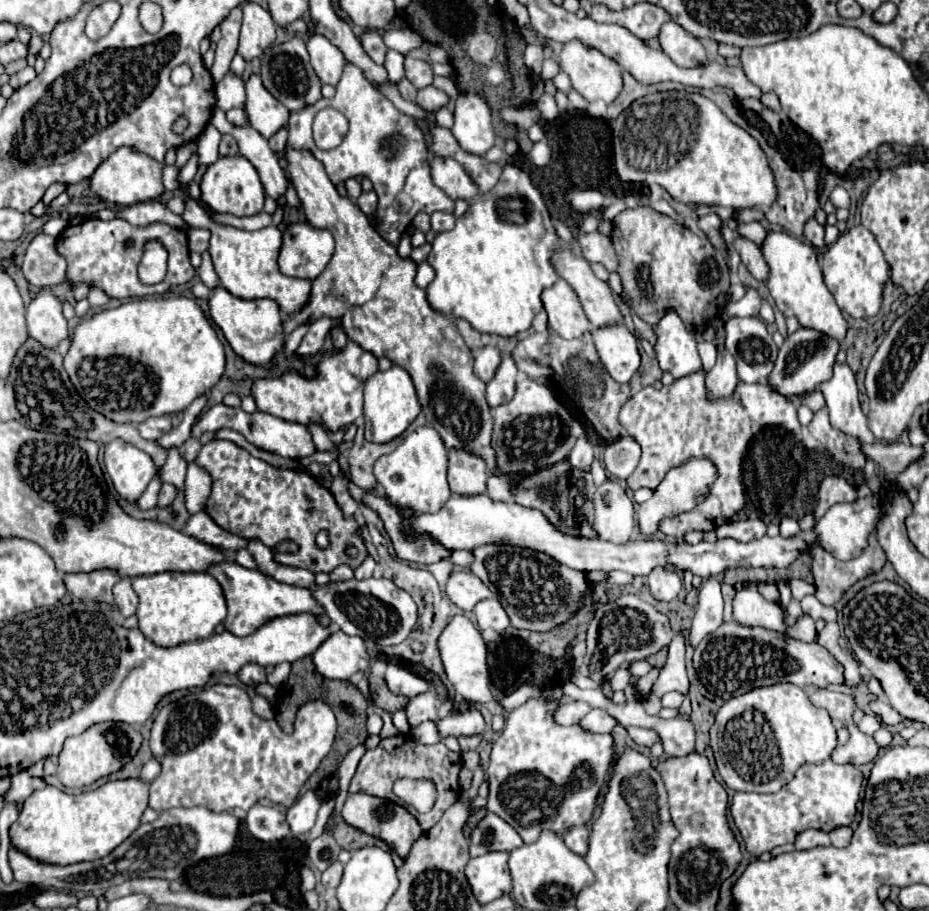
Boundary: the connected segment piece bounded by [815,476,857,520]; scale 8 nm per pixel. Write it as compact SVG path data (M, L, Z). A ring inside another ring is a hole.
M827 476L821 482L821 486L819 486L815 518L819 520L833 504L837 504L837 502L851 502L855 498L857 498L855 488L849 486L843 478L839 478L839 476Z

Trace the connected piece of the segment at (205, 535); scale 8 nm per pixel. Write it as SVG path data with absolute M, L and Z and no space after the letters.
M197 512L189 518L187 526L183 528L187 536L201 540L203 544L213 544L213 548L221 548L221 552L237 552L237 548L247 548L247 540L241 536L233 536L219 528L207 512Z

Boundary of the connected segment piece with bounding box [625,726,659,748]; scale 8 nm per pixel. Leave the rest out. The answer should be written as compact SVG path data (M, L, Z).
M627 726L625 728L627 734L639 744L639 746L653 746L655 742L659 742L659 736L653 730L645 730L645 728L635 728L635 726Z

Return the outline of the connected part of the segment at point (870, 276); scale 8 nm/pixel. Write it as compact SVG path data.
M853 226L851 230L841 234L839 240L829 246L821 270L825 286L845 314L853 318L869 318L879 312L883 286L889 280L889 264L885 262L875 236L867 228Z

